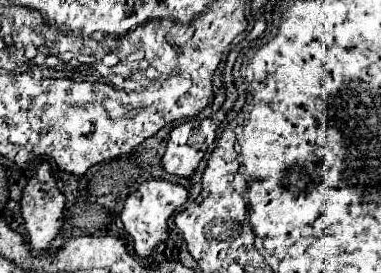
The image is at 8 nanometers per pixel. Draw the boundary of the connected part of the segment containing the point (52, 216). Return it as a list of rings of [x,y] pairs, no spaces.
[[[48,163],[38,165],[38,175],[34,175],[28,181],[20,205],[22,205],[22,217],[26,221],[26,231],[28,231],[28,237],[30,237],[30,247],[34,251],[48,251],[52,247],[52,241],[58,237],[58,233],[62,229],[64,205],[66,205],[66,197],[64,197],[64,193],[60,193],[56,179],[50,173]]]

